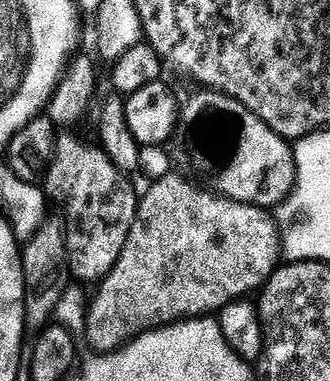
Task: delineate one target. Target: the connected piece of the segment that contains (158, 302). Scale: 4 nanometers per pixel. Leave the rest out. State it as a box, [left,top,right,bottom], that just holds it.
[85,202,281,355]

